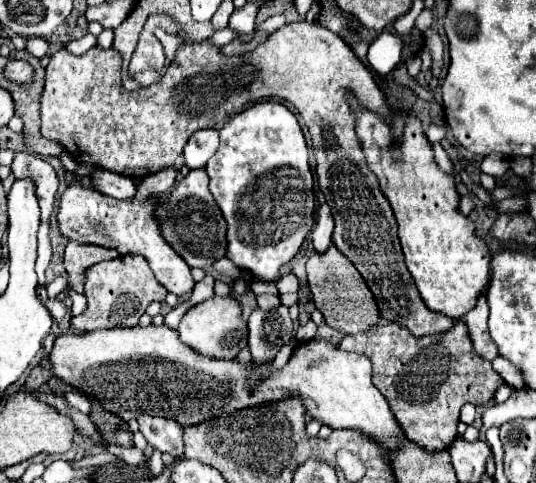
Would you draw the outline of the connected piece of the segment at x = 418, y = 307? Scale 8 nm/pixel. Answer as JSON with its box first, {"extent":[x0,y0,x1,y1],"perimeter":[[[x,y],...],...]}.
{"extent":[42,20,452,336],"perimeter":[[[302,20],[282,26],[264,44],[240,58],[222,56],[218,48],[206,46],[206,40],[190,42],[184,38],[166,74],[150,86],[126,92],[120,72],[122,56],[114,48],[102,50],[94,46],[80,56],[58,50],[46,68],[42,136],[60,142],[78,164],[142,178],[174,164],[182,154],[184,142],[196,130],[220,128],[226,118],[238,114],[238,106],[242,108],[262,98],[288,100],[302,114],[312,134],[318,186],[336,222],[332,242],[366,280],[378,302],[380,316],[406,326],[414,336],[438,334],[452,326],[448,316],[426,308],[404,264],[392,206],[382,194],[376,174],[364,160],[346,92],[356,92],[360,106],[390,124],[396,144],[402,136],[404,120],[390,110],[370,70],[338,34],[318,22]]]}

